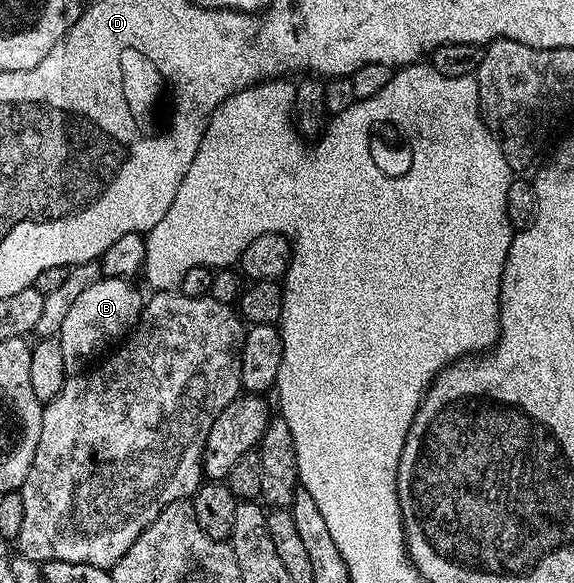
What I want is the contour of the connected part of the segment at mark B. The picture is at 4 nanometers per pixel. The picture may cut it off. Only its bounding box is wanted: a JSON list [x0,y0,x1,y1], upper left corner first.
[58,277,145,375]

